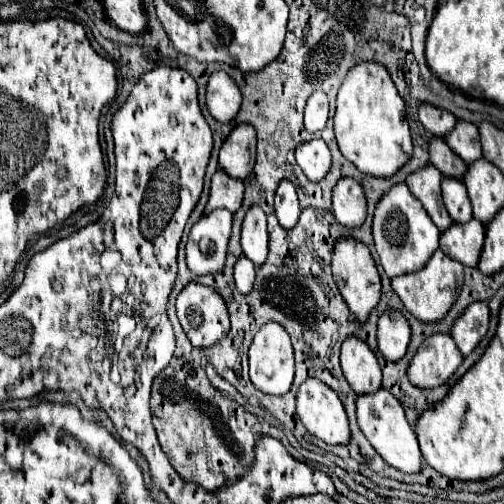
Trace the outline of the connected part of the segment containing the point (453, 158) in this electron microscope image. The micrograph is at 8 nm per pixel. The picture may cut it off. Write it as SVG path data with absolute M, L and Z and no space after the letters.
M431 139L429 143L429 159L431 165L437 167L445 177L463 177L467 163L463 159L459 159L449 145L445 143L445 139Z

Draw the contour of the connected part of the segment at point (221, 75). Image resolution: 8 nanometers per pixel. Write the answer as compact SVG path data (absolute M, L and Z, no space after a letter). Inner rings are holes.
M215 71L207 83L207 109L215 121L229 123L241 107L241 91L225 71Z

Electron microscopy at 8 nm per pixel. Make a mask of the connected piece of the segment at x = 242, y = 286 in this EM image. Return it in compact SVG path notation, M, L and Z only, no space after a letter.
M241 255L233 267L233 279L235 279L235 287L247 295L253 287L253 279L255 279L255 265L245 257Z

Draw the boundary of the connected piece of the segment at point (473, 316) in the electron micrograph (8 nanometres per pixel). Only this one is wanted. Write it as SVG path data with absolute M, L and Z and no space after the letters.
M475 301L451 327L451 337L463 355L469 355L485 337L489 327L489 307L485 301Z

